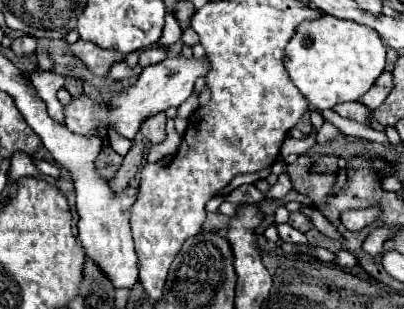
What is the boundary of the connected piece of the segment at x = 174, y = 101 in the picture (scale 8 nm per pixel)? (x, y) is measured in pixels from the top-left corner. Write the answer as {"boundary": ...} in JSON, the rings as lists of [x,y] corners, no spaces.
{"boundary":[[[186,56],[166,58],[158,64],[146,66],[144,72],[138,76],[136,84],[132,84],[128,90],[114,94],[106,106],[100,106],[96,100],[88,98],[86,94],[82,94],[80,98],[72,98],[70,104],[64,106],[64,122],[72,132],[84,134],[84,136],[100,136],[102,142],[106,138],[102,134],[102,128],[106,128],[106,130],[114,128],[116,134],[120,134],[128,140],[134,140],[134,136],[138,134],[144,120],[148,120],[150,116],[154,116],[158,112],[168,110],[170,106],[178,108],[190,96],[194,82],[200,76],[206,76],[208,70],[210,70],[208,58],[204,58],[204,60],[186,58]]]}

